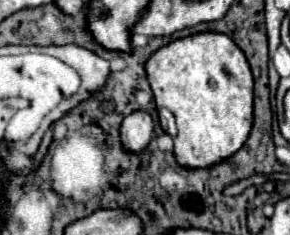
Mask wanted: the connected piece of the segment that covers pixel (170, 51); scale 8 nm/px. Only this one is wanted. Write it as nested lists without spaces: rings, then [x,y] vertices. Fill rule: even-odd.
[[[196,33],[192,37],[176,39],[158,49],[146,61],[148,81],[158,107],[168,107],[176,119],[178,135],[174,139],[174,155],[182,167],[206,167],[234,155],[250,135],[252,125],[252,105],[254,105],[254,81],[250,65],[242,49],[224,33]]]

